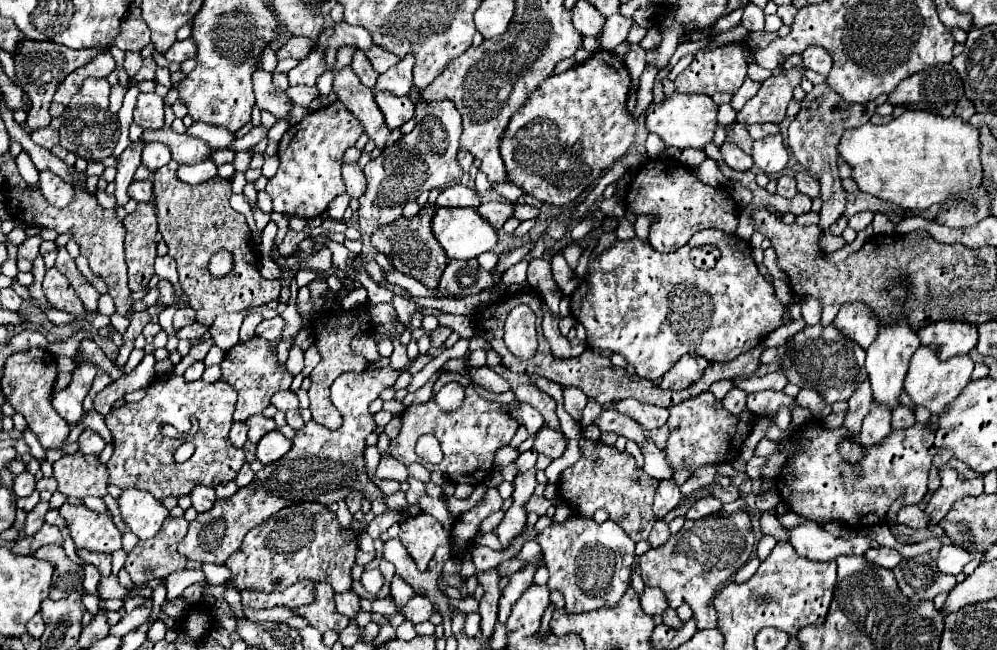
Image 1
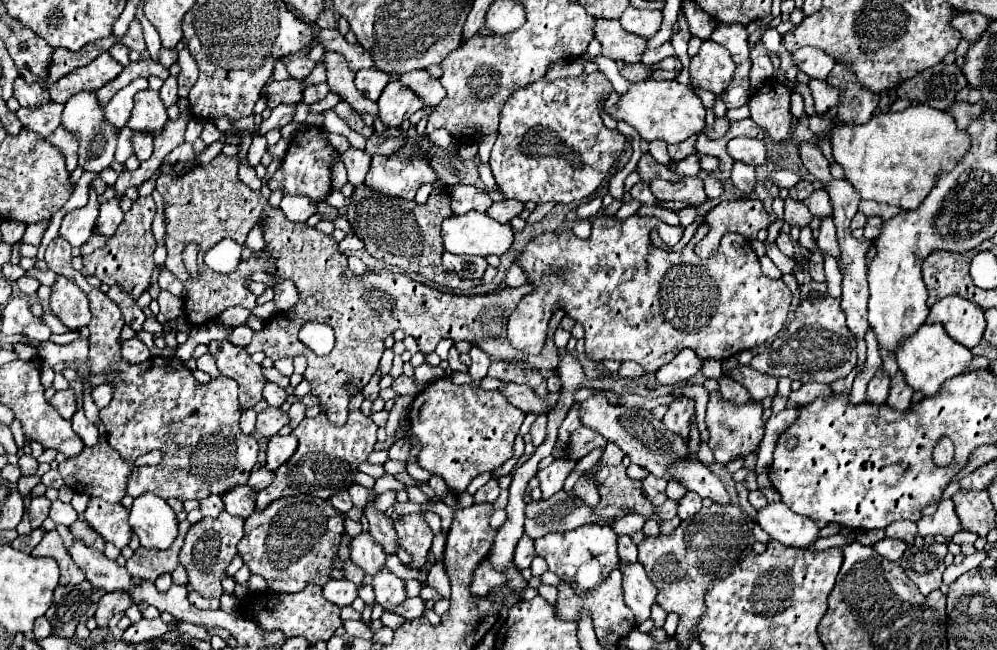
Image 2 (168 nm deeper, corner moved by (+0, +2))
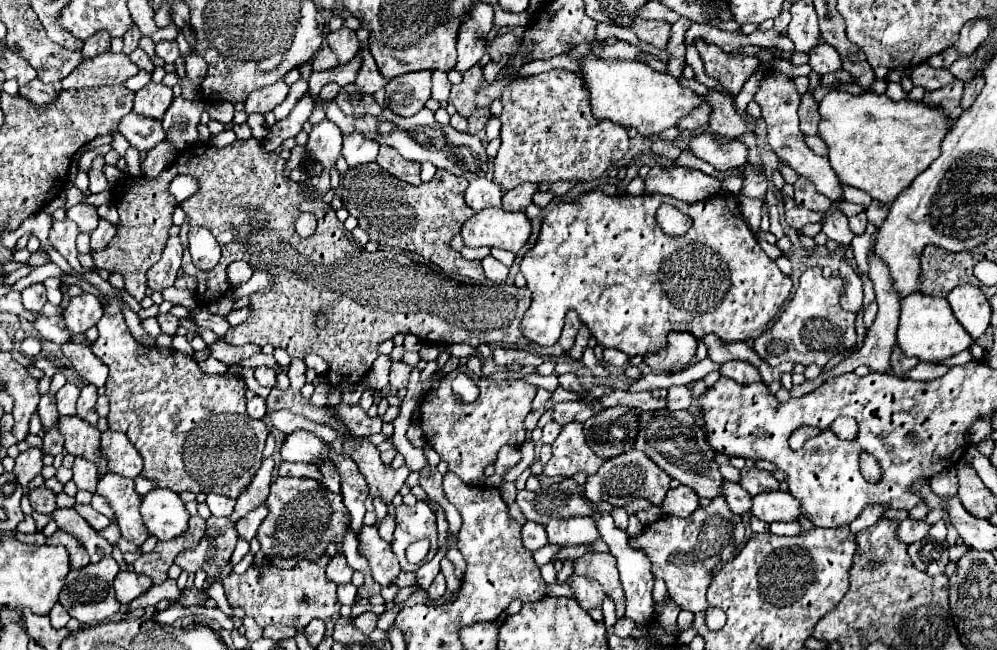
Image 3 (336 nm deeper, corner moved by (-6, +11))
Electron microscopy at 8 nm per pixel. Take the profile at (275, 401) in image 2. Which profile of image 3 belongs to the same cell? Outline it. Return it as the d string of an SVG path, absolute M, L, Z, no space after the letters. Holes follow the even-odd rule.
M260 366L260 368L254 368L254 378L260 386L268 386L268 388L274 388L274 382L276 382L276 372L272 368L266 368L266 366Z

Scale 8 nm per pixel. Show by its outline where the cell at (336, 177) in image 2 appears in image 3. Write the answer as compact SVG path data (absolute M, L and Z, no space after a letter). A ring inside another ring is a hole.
M326 102L326 114L328 120L332 120L344 134L346 132L362 132L366 138L376 140L378 144L388 144L392 148L396 148L406 160L412 162L432 162L436 168L448 170L454 176L466 176L468 180L486 176L488 172L488 154L484 144L480 142L478 136L474 134L462 134L458 130L454 130L450 124L442 126L434 120L434 112L430 112L428 108L422 108L418 114L410 116L410 118L402 118L390 110L384 110L380 116L370 116L370 114L362 114L362 116L346 116L336 102Z

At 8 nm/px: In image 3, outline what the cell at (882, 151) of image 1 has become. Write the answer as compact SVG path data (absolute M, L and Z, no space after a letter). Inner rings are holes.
M830 90L822 98L818 112L818 136L828 146L832 170L844 184L864 190L884 204L892 204L940 156L940 142L950 124L940 108L930 110L926 104L912 100L894 102L876 92L852 96L842 90Z

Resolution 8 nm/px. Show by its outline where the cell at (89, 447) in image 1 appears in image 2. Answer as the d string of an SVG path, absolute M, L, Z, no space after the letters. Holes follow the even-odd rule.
M80 409L74 417L72 417L72 429L80 435L80 439L84 441L84 445L92 447L98 443L98 429L94 423L90 423L84 415L84 411Z

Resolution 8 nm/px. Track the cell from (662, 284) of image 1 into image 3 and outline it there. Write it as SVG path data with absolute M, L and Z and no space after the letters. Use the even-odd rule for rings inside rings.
M590 190L586 194L580 194L576 200L572 202L562 202L556 204L546 218L542 220L542 232L540 238L536 242L536 246L522 258L520 262L520 272L524 274L526 282L528 282L528 290L532 292L532 306L526 310L524 320L522 320L522 332L528 340L540 344L540 346L552 346L558 341L563 326L564 316L568 310L576 310L580 320L588 326L590 334L596 338L598 344L602 344L604 348L618 348L628 356L636 356L636 354L646 354L646 352L656 352L658 348L662 348L662 344L666 344L666 332L676 330L676 332L690 332L696 338L702 338L706 334L716 334L718 338L726 340L726 342L738 342L738 340L746 340L746 338L756 338L760 336L768 324L774 320L774 316L778 314L780 306L786 302L790 290L792 290L792 280L780 272L780 268L776 266L774 260L770 260L764 250L758 246L756 236L752 234L752 230L748 228L742 212L740 212L740 204L736 202L736 198L732 194L718 194L712 196L708 200L696 202L688 206L688 216L694 220L692 228L682 234L682 236L668 236L662 232L662 228L656 222L656 210L658 206L664 202L664 194L642 194L642 196L630 196L630 194L620 194L620 196L608 196L602 190Z

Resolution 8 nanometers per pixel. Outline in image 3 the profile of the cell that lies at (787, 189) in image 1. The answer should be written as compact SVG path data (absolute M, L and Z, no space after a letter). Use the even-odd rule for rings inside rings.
M804 176L798 178L798 182L794 184L794 190L796 190L794 200L796 200L800 206L808 208L808 210L814 210L814 212L820 212L820 214L822 214L822 212L826 212L826 210L830 208L830 204L832 204L826 196L818 194L816 188L814 188L814 184L810 184L810 180L806 180Z

